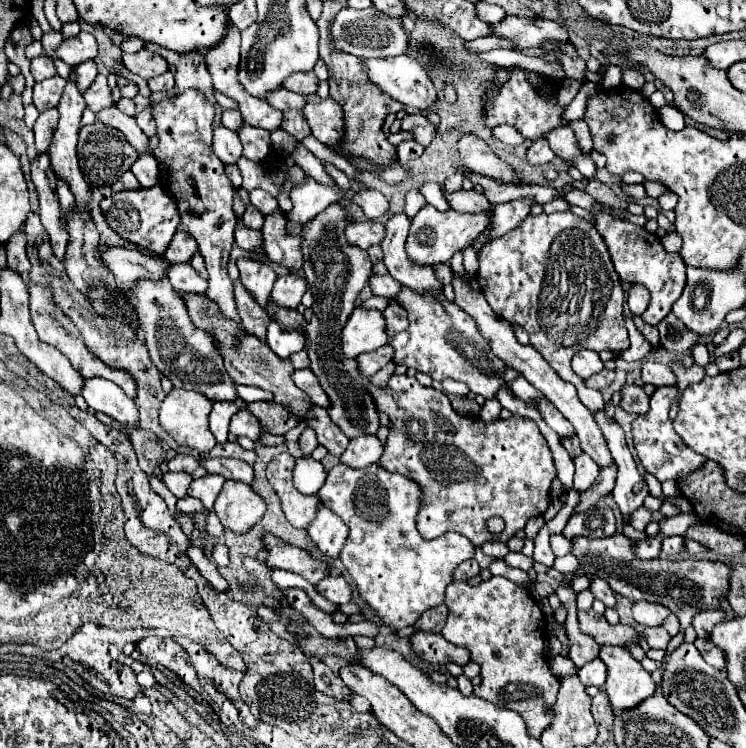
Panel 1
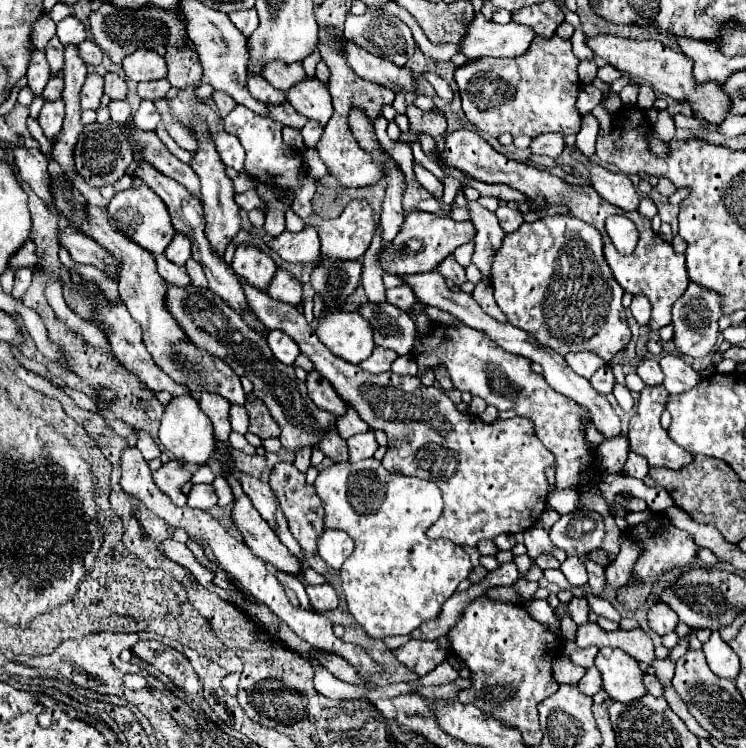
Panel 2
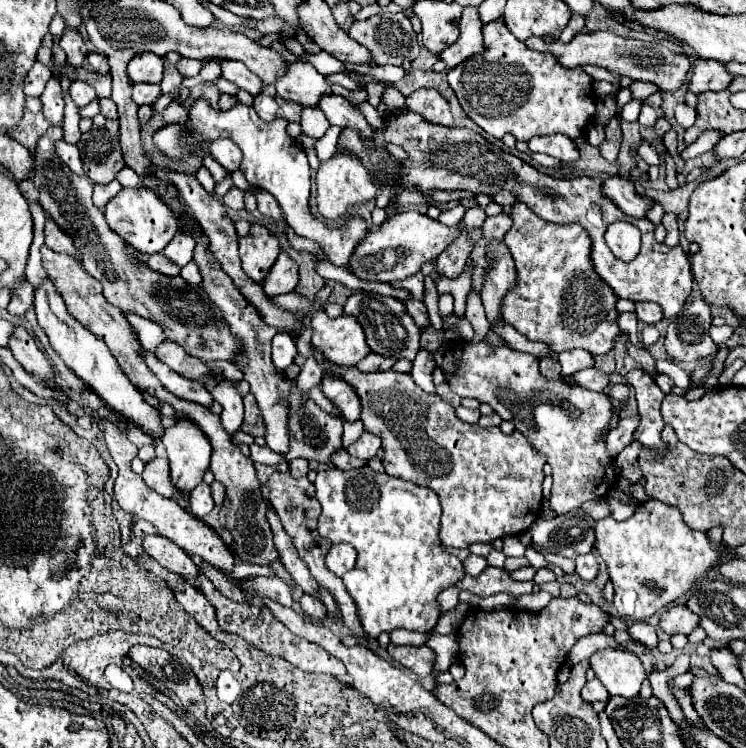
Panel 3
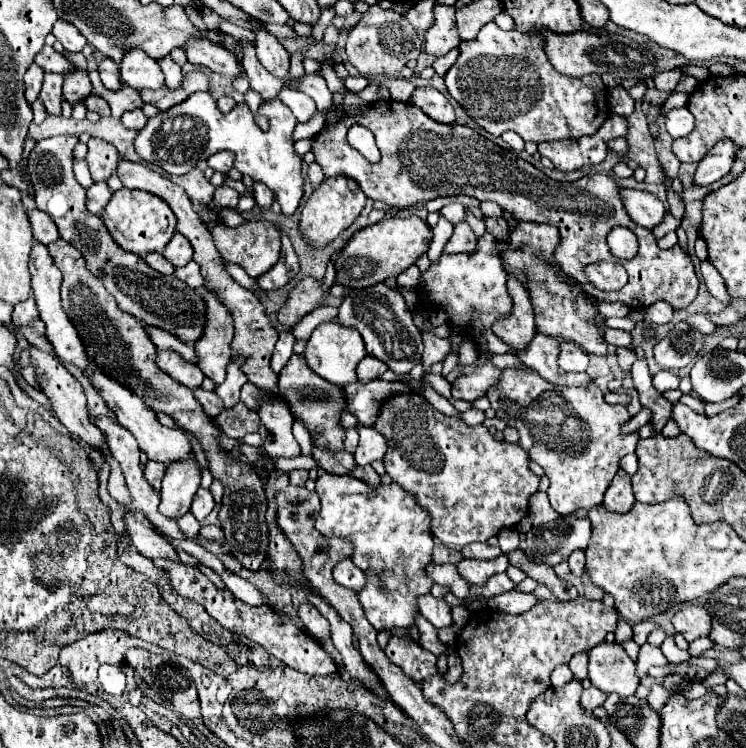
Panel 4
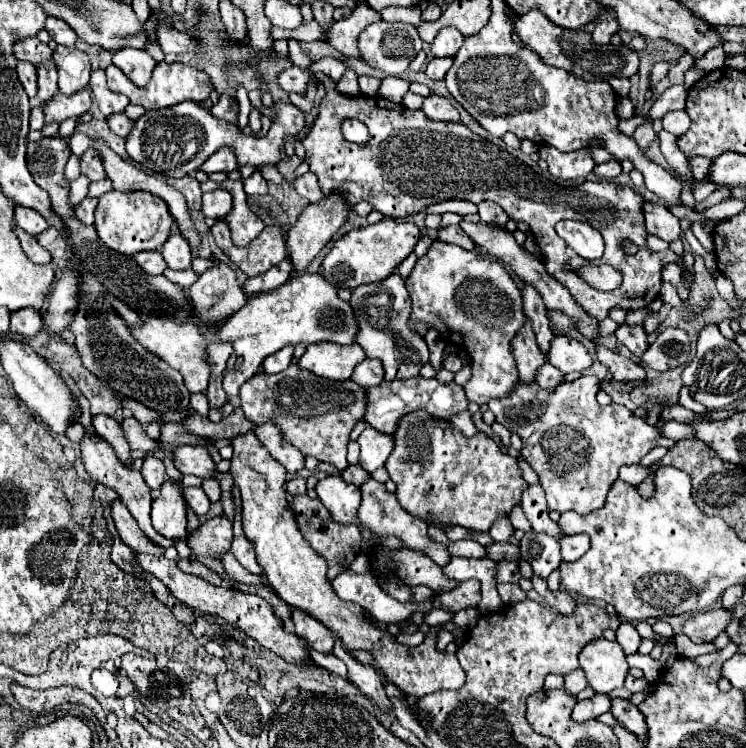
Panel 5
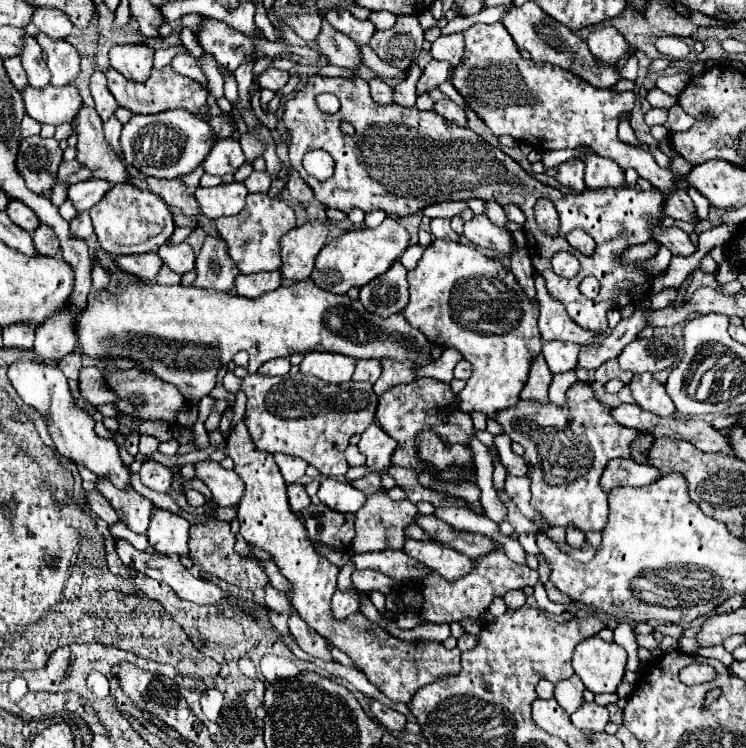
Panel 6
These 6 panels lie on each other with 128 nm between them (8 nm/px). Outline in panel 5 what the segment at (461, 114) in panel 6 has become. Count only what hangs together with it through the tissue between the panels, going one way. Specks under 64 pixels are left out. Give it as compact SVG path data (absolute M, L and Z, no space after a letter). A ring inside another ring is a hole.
M428 96L424 98L422 112L428 114L432 120L444 120L444 122L460 122L458 110L442 96Z

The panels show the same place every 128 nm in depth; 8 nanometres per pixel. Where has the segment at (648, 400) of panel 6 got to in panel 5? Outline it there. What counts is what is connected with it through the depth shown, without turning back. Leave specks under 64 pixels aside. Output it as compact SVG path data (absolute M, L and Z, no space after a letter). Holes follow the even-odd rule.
M598 346L598 360L610 370L612 380L636 382L636 380L644 380L646 378L646 370L640 364L636 364L636 362L632 362L632 360L612 352L612 350L608 350L608 348Z

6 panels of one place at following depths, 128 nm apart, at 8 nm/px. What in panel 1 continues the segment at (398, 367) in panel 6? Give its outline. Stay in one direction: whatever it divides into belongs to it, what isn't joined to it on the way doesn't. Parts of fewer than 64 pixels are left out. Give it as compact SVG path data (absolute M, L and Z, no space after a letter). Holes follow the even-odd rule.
M388 306L384 310L384 320L386 320L388 338L392 338L396 332L404 332L404 328L408 328L408 316L402 306Z

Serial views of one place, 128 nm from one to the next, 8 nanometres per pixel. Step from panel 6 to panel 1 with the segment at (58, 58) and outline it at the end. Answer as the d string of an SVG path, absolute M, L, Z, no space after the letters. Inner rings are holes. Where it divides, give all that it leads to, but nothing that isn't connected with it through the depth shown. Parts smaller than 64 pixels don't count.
M102 74L96 76L96 80L84 92L84 100L86 100L86 106L92 112L98 112L100 108L112 106L112 96L110 96L110 88L108 88L106 76L102 76Z

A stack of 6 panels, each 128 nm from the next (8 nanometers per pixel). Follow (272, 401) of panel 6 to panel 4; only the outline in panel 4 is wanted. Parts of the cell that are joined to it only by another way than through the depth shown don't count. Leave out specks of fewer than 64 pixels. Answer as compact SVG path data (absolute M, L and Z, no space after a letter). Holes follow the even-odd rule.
M292 354L286 368L278 374L278 392L288 400L288 408L292 408L292 416L300 420L306 430L310 432L314 444L318 448L328 448L332 452L344 450L344 426L340 422L342 412L346 410L344 404L344 388L336 386L318 374L314 374L300 354ZM246 382L246 384L242 386L242 398L240 398L240 400L242 400L250 410L258 410L262 396L260 396L260 390L258 390L252 382Z

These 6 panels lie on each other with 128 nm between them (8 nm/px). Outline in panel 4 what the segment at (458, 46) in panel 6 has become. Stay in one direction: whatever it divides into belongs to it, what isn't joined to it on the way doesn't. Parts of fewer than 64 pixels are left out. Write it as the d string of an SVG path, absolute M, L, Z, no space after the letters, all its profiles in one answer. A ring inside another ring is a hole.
M434 6L434 26L424 34L426 52L432 56L444 56L460 44L460 36L454 20L454 6Z

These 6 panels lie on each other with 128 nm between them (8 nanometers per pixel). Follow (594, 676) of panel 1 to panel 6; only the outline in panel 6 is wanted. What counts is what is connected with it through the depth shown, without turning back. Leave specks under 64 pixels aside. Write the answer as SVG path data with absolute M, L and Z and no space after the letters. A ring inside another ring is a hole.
M582 704L572 716L572 724L580 730L592 730L592 732L604 732L608 724L608 710L598 704Z

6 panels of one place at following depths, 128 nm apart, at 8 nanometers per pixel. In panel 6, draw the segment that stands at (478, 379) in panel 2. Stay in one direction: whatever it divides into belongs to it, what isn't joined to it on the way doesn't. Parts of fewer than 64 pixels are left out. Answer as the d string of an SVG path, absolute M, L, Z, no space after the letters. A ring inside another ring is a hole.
M580 380L568 390L568 404L564 408L558 408L554 404L538 404L538 402L520 400L516 406L512 406L504 412L498 412L496 422L502 426L504 434L508 434L512 438L512 442L518 442L526 450L524 462L528 466L526 476L532 480L532 486L530 486L532 508L536 508L536 512L540 512L540 516L550 526L562 526L564 530L568 526L574 526L574 528L582 530L584 534L602 532L608 522L608 502L606 502L604 492L598 486L598 480L602 476L604 466L612 458L630 458L628 446L640 432L616 424L610 418L608 408L594 398L592 388Z

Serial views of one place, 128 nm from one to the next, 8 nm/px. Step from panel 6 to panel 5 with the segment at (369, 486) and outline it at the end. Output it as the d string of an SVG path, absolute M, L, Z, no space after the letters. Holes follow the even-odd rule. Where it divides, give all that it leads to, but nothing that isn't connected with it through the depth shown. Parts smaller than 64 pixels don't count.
M348 466L344 472L342 472L342 478L346 480L346 482L350 482L350 484L356 484L356 486L360 486L360 484L364 484L364 480L368 480L368 472L364 472L360 466Z

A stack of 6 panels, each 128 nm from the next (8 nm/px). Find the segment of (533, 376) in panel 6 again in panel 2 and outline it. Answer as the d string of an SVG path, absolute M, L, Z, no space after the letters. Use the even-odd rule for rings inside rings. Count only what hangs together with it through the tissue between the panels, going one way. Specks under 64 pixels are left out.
M468 202L468 210L472 216L472 222L476 226L476 252L472 256L472 262L480 268L482 278L490 284L492 282L492 260L496 258L496 252L500 252L500 244L502 238L506 236L504 230L500 228L496 216L492 212L488 212L486 208L480 208L480 204L476 202Z

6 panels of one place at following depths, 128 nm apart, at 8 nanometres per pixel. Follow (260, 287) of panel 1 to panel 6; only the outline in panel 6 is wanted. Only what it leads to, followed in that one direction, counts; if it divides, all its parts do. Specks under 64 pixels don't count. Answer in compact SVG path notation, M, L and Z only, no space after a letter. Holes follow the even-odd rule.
M248 194L246 206L238 216L228 216L228 218L216 220L218 234L226 240L228 252L242 274L254 274L254 272L262 272L262 270L266 270L266 272L278 270L282 264L280 238L294 226L296 226L294 210L282 200L268 198L268 194Z

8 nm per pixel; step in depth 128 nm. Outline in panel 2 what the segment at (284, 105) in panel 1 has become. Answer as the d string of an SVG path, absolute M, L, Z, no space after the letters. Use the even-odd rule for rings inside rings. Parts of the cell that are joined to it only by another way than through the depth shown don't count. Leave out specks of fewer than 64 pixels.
M248 76L246 80L246 86L250 90L250 94L260 100L260 102L272 102L272 104L278 104L278 102L284 102L284 92L272 88L262 76Z

